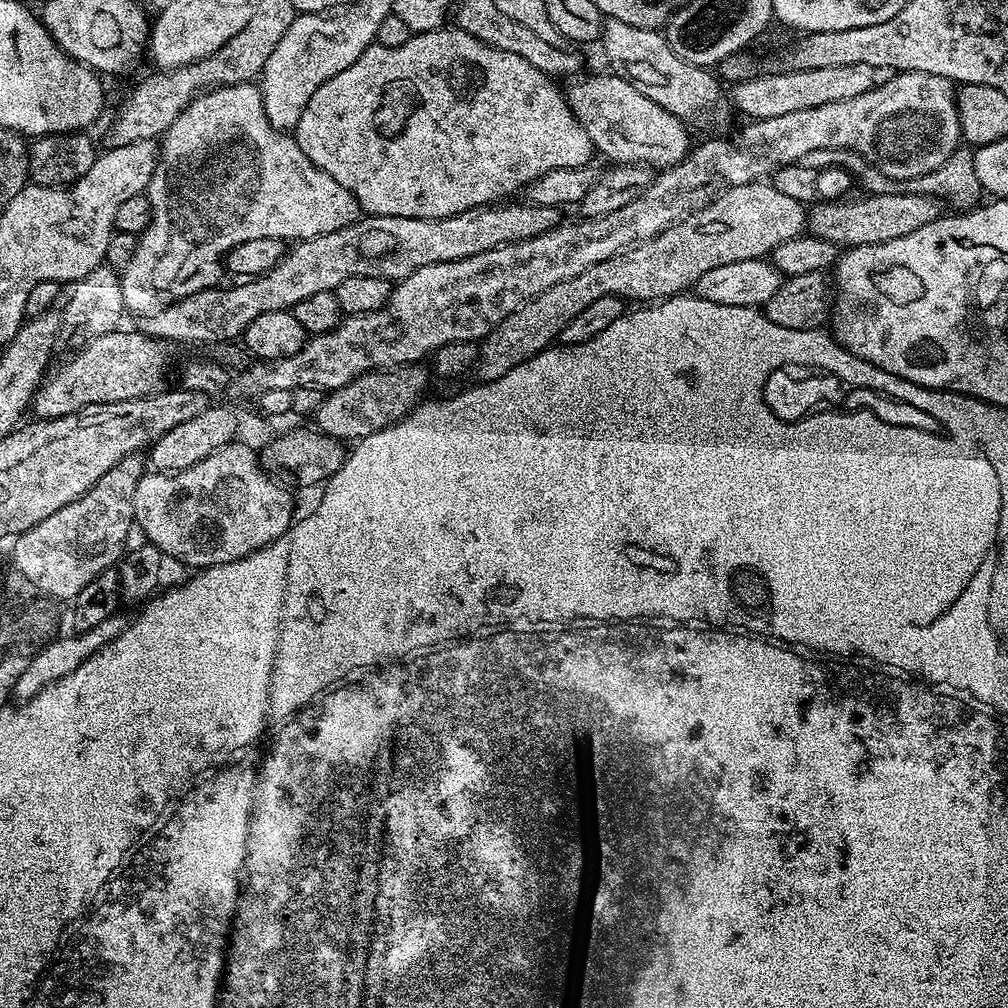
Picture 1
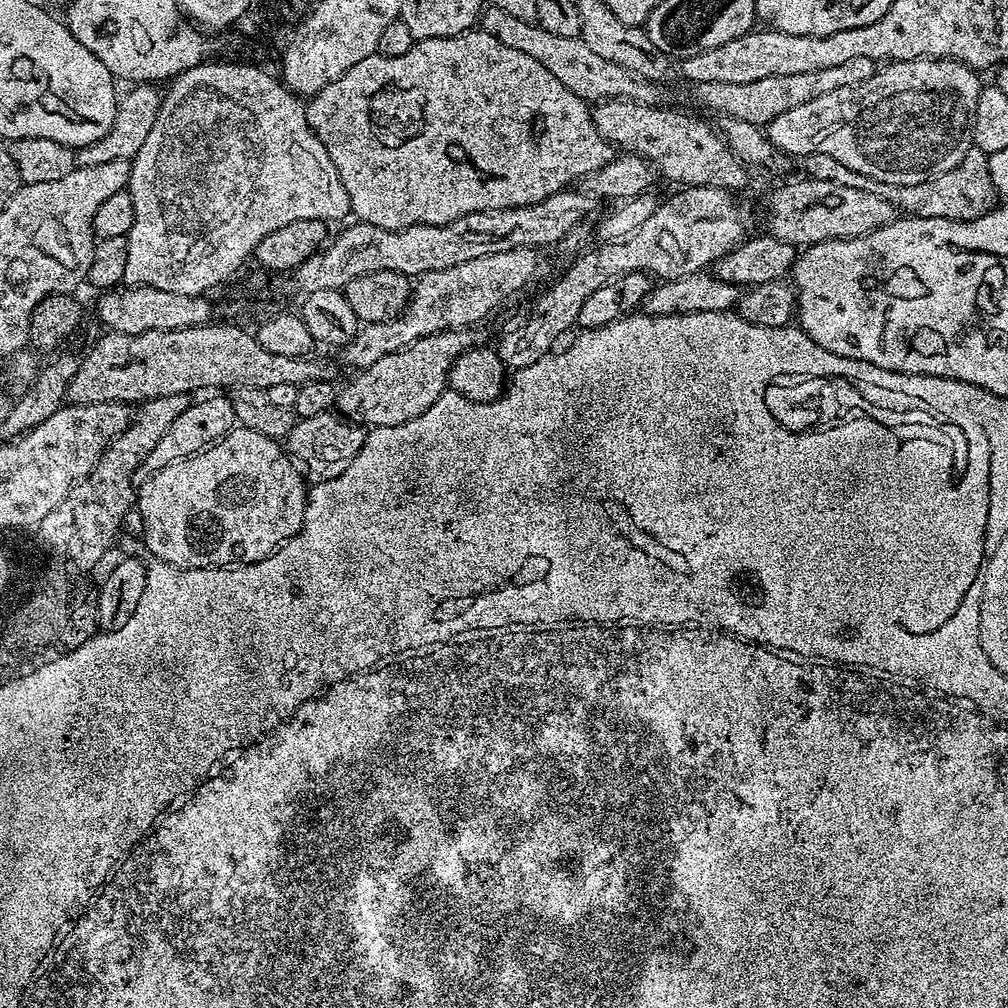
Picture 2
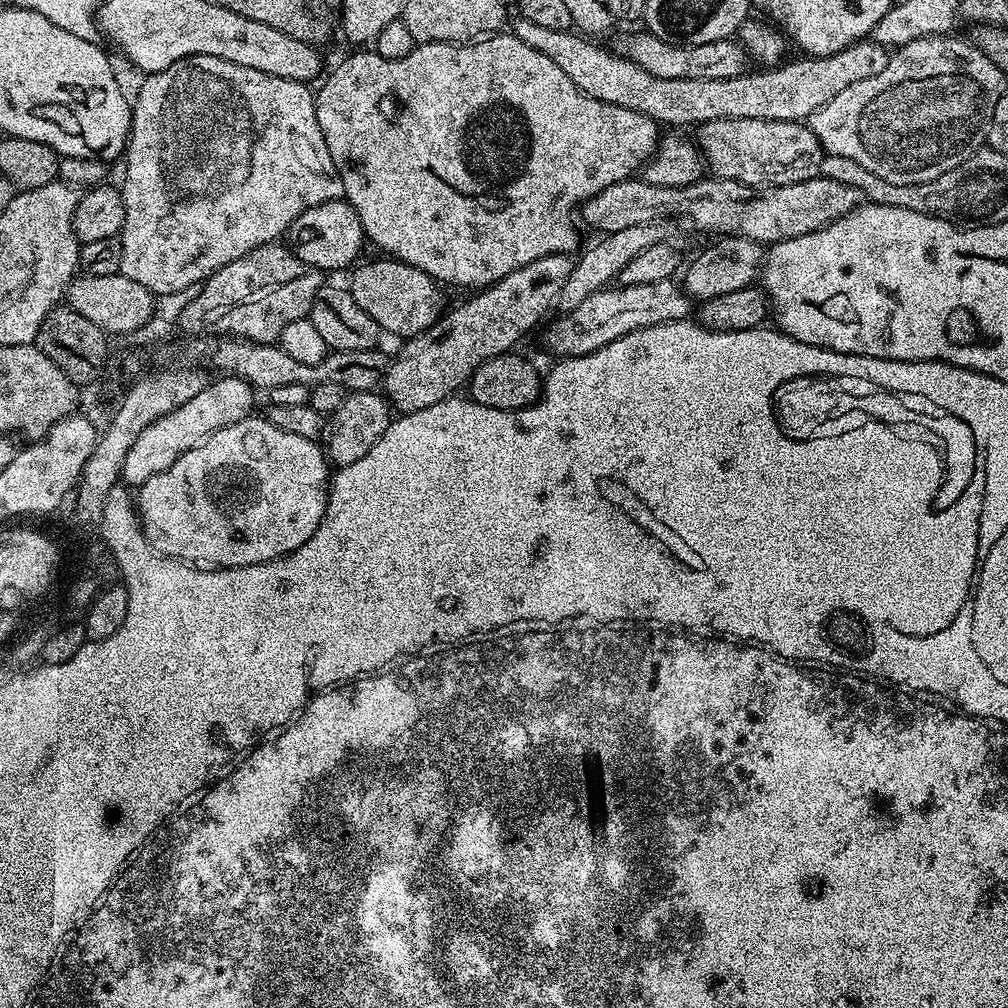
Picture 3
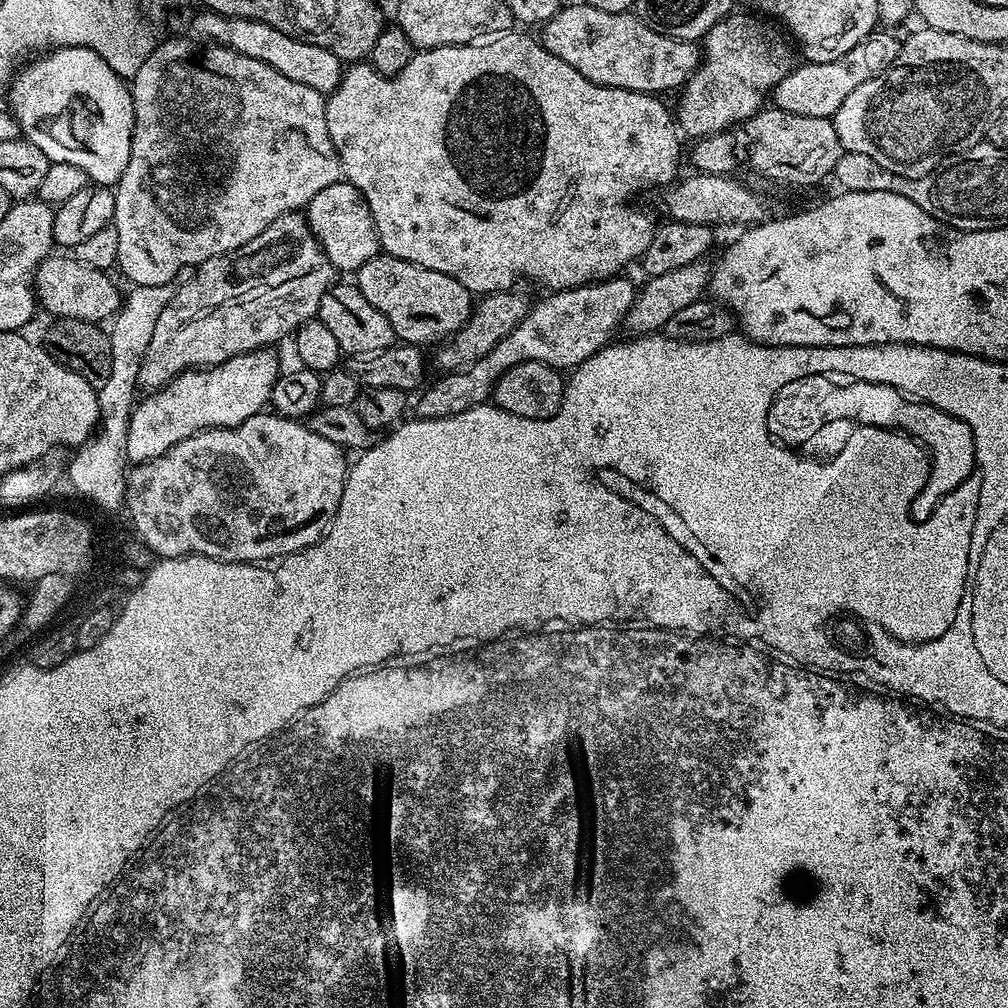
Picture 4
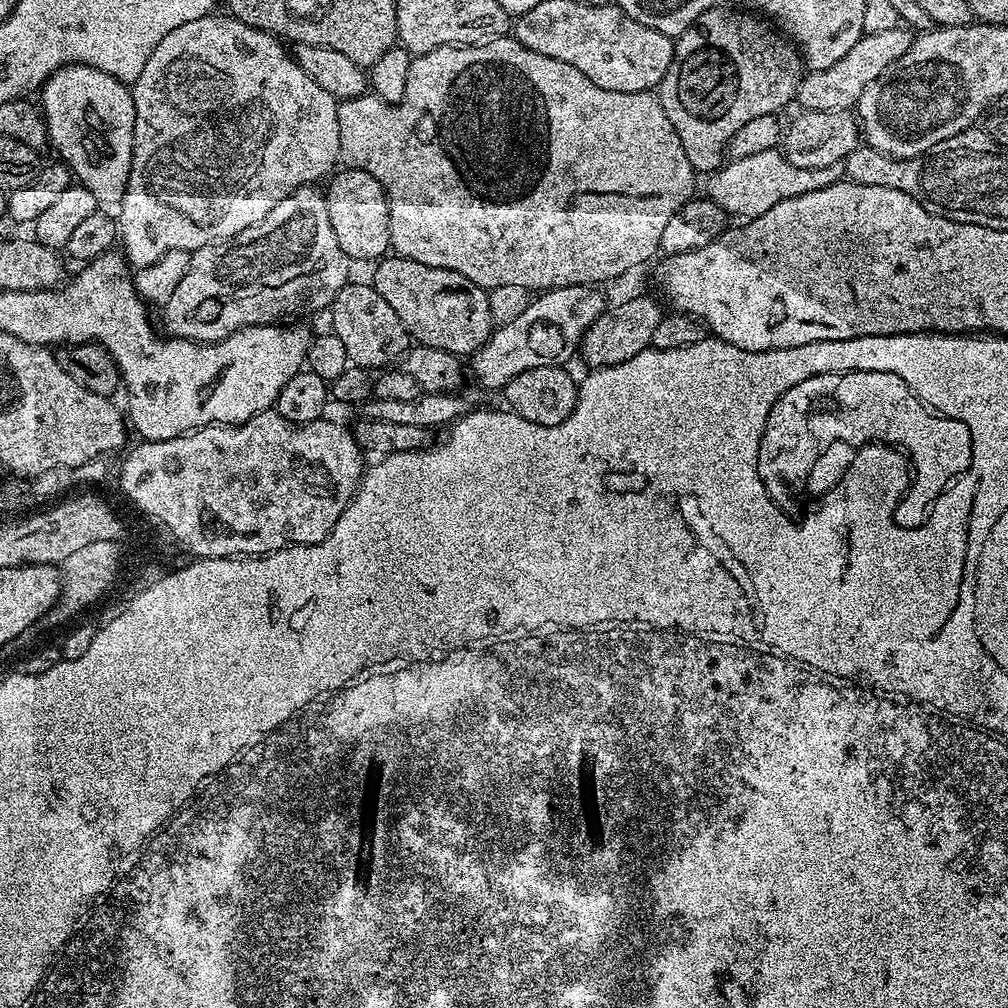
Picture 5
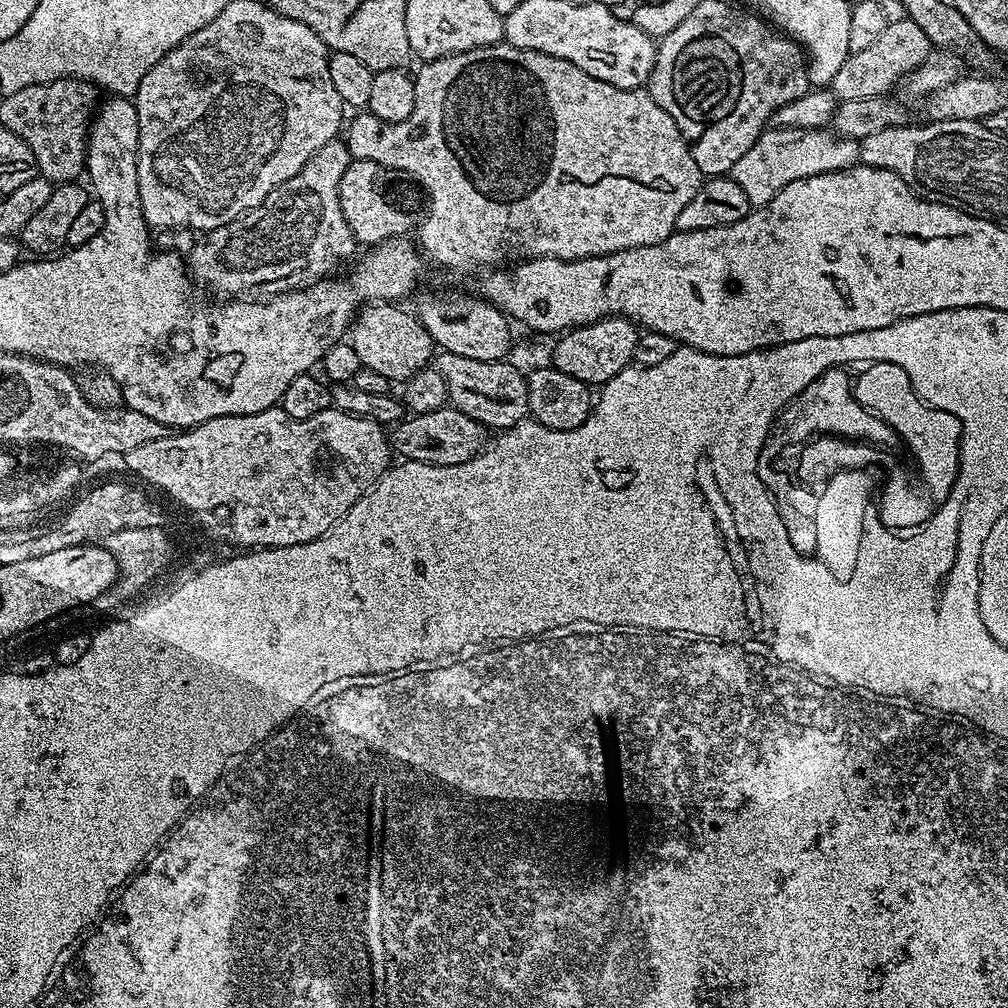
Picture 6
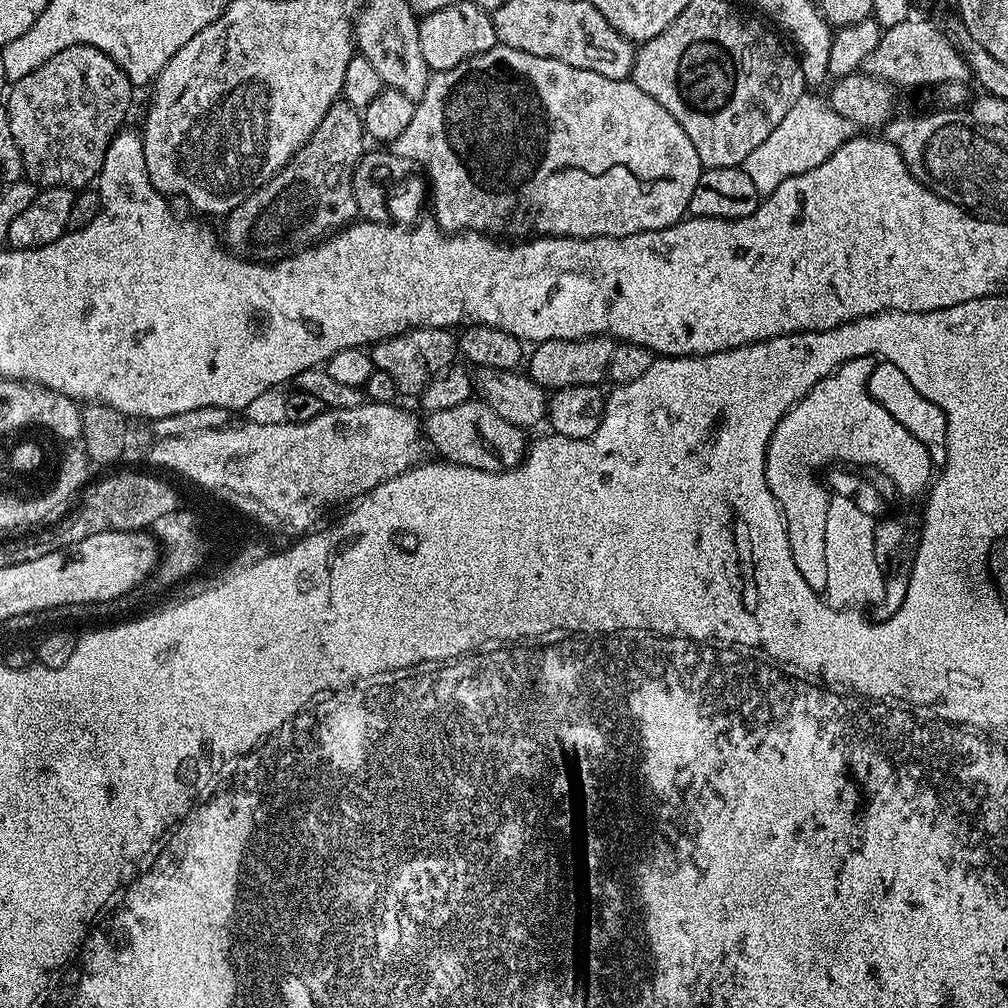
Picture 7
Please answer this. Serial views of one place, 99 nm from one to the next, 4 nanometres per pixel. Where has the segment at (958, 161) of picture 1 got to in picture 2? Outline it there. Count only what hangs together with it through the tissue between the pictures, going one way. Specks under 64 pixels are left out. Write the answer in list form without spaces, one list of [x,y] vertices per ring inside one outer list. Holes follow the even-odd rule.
[[[973,146],[966,158],[954,170],[946,170],[946,174],[938,174],[930,182],[914,182],[914,186],[898,186],[878,182],[866,174],[858,174],[858,170],[850,170],[850,166],[842,166],[838,158],[830,158],[830,154],[818,154],[814,157],[816,164],[815,179],[822,182],[838,182],[842,186],[854,186],[854,190],[867,190],[870,194],[878,194],[878,198],[886,198],[901,213],[922,218],[946,218],[947,220],[973,220],[982,218],[998,204],[998,193],[994,178],[990,176],[988,165],[989,153]]]

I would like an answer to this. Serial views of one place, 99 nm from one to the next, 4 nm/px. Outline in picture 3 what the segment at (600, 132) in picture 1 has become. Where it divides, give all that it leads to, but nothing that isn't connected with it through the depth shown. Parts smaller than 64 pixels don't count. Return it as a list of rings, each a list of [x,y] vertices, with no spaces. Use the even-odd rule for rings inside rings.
[[[722,118],[699,125],[695,132],[695,143],[713,177],[753,184],[756,188],[786,186],[819,176],[826,155],[811,128],[799,120]]]

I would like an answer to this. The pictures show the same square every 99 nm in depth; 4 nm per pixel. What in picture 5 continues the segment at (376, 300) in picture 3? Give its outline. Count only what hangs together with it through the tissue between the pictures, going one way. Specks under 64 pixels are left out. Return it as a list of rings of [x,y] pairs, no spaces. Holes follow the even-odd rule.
[[[388,254],[375,265],[374,287],[406,326],[416,344],[441,348],[461,358],[484,347],[494,331],[489,293],[470,278],[445,268],[431,268],[405,256]]]

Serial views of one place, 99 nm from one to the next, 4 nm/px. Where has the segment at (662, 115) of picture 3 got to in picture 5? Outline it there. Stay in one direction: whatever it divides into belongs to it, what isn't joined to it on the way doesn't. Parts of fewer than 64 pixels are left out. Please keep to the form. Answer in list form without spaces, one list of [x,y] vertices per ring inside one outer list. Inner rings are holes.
[[[904,26],[894,30],[881,30],[878,34],[865,32],[858,42],[854,42],[854,46],[850,46],[850,50],[846,50],[846,55],[834,62],[834,66],[826,66],[826,70],[817,72],[809,71],[805,75],[800,81],[799,107],[810,112],[847,112],[855,109],[866,88],[896,64],[898,58],[906,54],[906,50],[910,50],[913,39],[913,33]]]

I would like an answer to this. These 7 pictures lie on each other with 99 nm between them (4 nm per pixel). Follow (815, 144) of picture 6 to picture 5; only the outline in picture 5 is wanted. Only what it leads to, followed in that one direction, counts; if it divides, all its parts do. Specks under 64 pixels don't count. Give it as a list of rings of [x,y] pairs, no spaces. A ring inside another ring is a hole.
[[[780,148],[761,150],[758,154],[750,154],[747,158],[729,159],[720,168],[707,177],[707,199],[718,202],[729,217],[741,216],[747,222],[766,214],[770,206],[778,206],[786,198],[798,198],[800,194],[810,194],[814,190],[822,190],[831,184],[840,183],[844,176],[843,163],[825,168],[803,168],[794,166]]]

